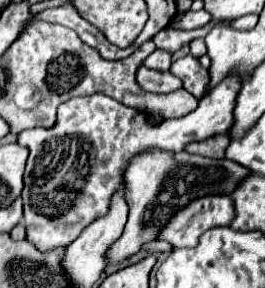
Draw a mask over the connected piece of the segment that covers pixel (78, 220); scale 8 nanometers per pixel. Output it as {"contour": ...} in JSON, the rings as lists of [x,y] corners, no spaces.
{"contour":[[[232,70],[218,86],[210,88],[194,112],[176,120],[164,120],[158,126],[148,126],[148,114],[126,108],[110,96],[78,96],[60,104],[52,128],[20,132],[18,144],[30,150],[22,190],[26,240],[34,242],[38,250],[52,250],[74,242],[82,228],[106,214],[110,196],[122,182],[128,160],[134,154],[146,148],[180,152],[188,142],[226,132],[234,124],[234,106],[240,86],[242,76]]]}

